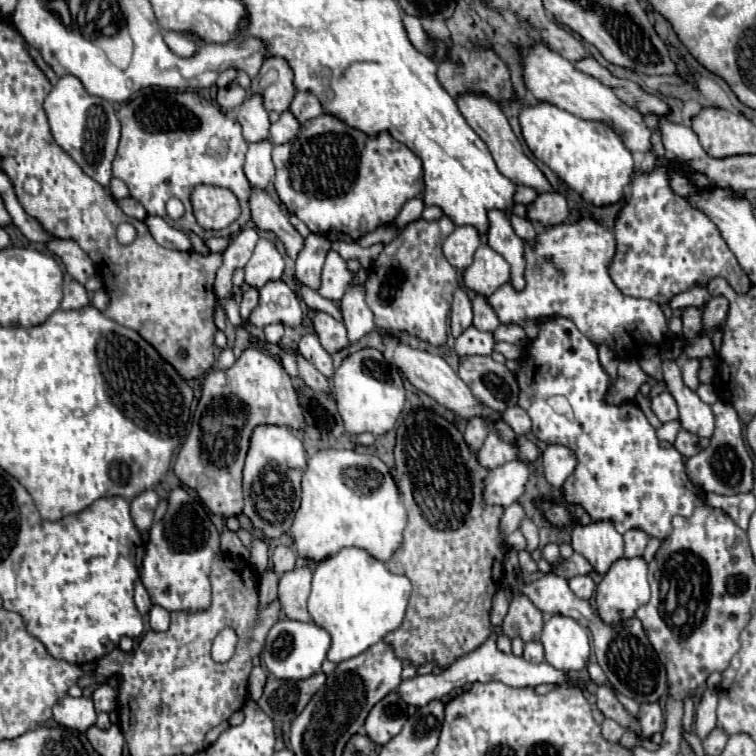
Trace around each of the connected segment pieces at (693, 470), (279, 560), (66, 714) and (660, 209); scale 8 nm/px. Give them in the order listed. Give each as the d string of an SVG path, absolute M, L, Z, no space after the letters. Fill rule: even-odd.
M717 401L713 405L715 415L715 433L711 437L709 447L699 451L695 457L687 459L687 477L695 487L705 493L719 493L719 495L737 495L747 493L753 489L753 459L743 443L743 429L737 411L727 401Z
M277 545L275 551L273 551L271 561L273 561L273 569L275 569L279 575L283 575L283 573L287 573L287 571L291 571L291 569L295 567L297 555L295 555L295 551L293 551L291 547L287 547L287 545Z
M63 697L53 707L53 719L65 727L87 731L91 725L95 725L97 711L93 705L93 699L89 697Z
M655 167L651 173L635 173L631 183L631 199L627 201L615 223L615 237L617 253L609 267L609 275L613 283L629 297L643 297L661 305L669 303L675 295L687 291L693 285L707 285L713 277L725 277L737 293L747 293L751 289L749 277L739 267L735 255L729 251L719 229L709 221L703 211L691 207L687 199L671 191L667 169Z

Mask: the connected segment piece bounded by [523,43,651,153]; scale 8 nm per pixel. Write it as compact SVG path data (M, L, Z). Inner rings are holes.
M535 43L531 49L523 51L523 65L525 65L525 85L527 89L535 95L535 99L539 101L547 101L563 111L569 111L581 119L591 119L591 121L601 121L607 123L609 127L613 127L621 139L623 145L635 153L649 153L651 151L651 129L645 125L643 115L635 109L631 109L629 105L625 105L623 101L617 99L617 95L603 87L597 79L583 75L581 71L577 71L571 61L563 59L559 53L547 49L541 43Z

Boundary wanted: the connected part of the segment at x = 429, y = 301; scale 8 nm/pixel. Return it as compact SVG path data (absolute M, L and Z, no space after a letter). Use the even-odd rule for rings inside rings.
M449 217L437 221L417 219L407 223L399 235L383 247L381 255L367 271L367 305L375 315L375 325L385 331L405 331L435 347L447 343L449 309L457 287L457 269L443 257L441 245L455 229Z

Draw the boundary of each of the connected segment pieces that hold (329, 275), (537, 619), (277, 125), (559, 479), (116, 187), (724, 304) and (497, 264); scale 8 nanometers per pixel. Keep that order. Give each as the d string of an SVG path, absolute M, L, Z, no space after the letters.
M329 251L325 265L323 265L323 275L321 275L321 287L319 287L319 295L331 301L339 301L345 293L345 287L351 281L351 273L347 269L347 263L335 253Z
M515 595L503 619L503 631L511 639L519 635L523 641L533 641L535 637L541 635L541 629L543 629L543 613L525 595Z
M283 111L279 121L271 123L269 135L275 145L281 145L281 143L291 141L297 135L297 131L299 131L299 121L291 115L291 111Z
M549 445L543 451L543 469L551 485L561 487L565 479L575 471L575 467L577 467L577 457L569 447Z
M117 177L111 179L111 183L109 183L109 191L111 191L111 195L117 197L117 199L125 199L125 197L129 197L129 189L127 189L127 185L125 185L121 179L117 179Z
M723 295L711 297L703 309L703 325L713 327L713 329L719 327L725 321L727 311L729 311L729 301Z
M483 243L475 253L475 261L467 267L463 279L467 289L489 297L503 283L507 283L509 277L511 277L509 263L497 251L493 251L487 243Z

